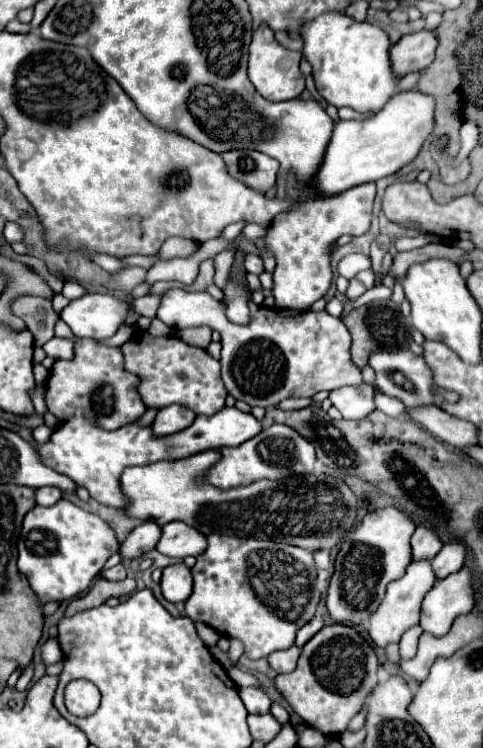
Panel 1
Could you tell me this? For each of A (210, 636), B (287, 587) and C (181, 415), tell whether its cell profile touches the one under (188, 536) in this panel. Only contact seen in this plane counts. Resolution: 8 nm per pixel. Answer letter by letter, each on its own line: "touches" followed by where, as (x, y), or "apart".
A: apart
B: touches (205, 547)
C: apart

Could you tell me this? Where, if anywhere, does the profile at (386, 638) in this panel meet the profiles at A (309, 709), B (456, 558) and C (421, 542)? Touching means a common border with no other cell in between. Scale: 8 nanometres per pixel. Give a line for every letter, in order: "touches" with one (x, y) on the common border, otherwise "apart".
A: touches (372, 644)
B: touches (432, 571)
C: touches (422, 560)

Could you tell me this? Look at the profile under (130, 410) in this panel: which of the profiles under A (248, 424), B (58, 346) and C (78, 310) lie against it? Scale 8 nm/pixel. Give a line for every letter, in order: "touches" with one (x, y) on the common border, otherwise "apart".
A: touches (95, 424)
B: touches (71, 357)
C: touches (87, 337)

